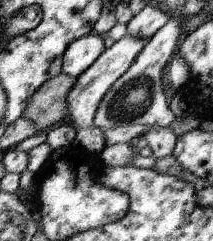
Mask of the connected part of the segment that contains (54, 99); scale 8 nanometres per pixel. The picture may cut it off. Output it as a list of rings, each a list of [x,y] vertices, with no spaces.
[[[59,74],[47,82],[43,82],[33,96],[29,96],[27,106],[23,110],[25,120],[31,120],[35,130],[43,132],[49,130],[49,126],[61,122],[67,118],[67,92],[73,88],[77,78]]]

